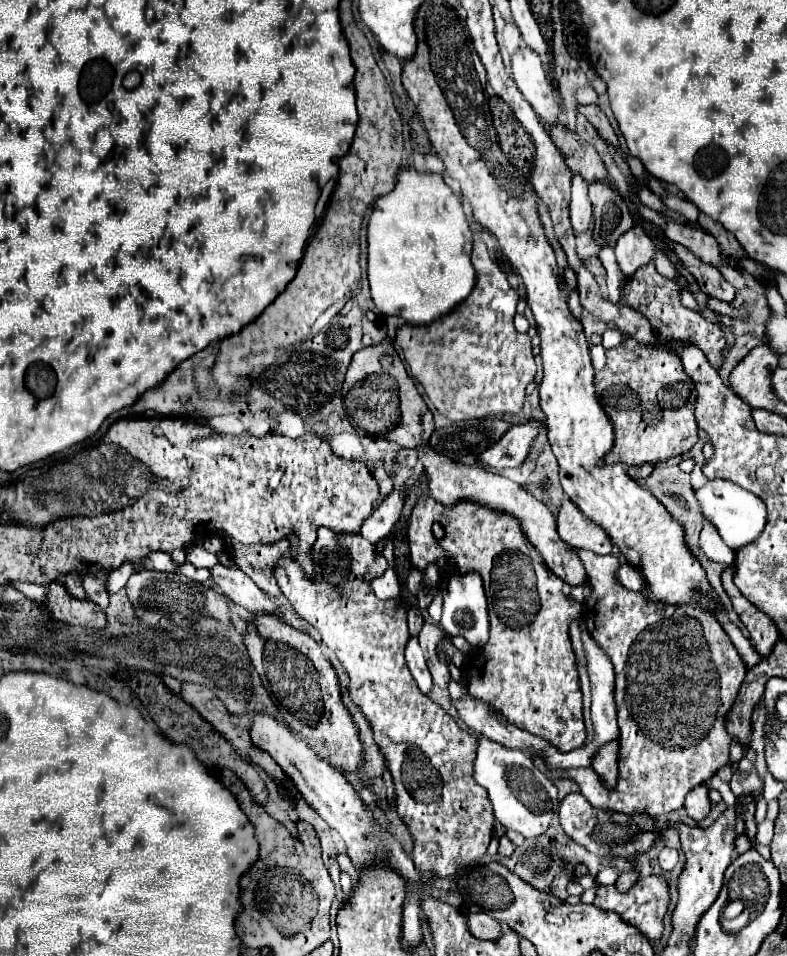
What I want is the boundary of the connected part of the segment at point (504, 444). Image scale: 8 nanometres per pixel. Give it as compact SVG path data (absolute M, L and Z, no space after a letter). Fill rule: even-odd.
M526 420L514 424L496 444L488 448L480 460L488 466L496 468L516 468L520 466L532 450L534 440L538 438L540 430L544 428L544 420Z

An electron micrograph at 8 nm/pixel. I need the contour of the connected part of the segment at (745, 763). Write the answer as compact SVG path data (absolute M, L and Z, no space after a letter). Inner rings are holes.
M742 758L732 780L730 780L730 788L736 796L742 796L742 794L756 794L760 796L762 794L762 780L754 768L754 764L748 760L748 758Z

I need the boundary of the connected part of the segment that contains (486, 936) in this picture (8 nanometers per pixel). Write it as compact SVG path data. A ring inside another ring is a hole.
M474 912L468 918L468 928L470 934L480 938L480 940L498 940L502 936L502 926L498 920L492 920L490 914L486 912Z

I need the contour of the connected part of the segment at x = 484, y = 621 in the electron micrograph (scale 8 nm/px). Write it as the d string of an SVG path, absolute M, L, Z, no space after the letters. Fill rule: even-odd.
M476 572L466 576L450 576L444 588L444 608L442 608L442 628L448 636L462 636L470 646L484 646L488 642L490 622L486 610L486 594L482 580Z

